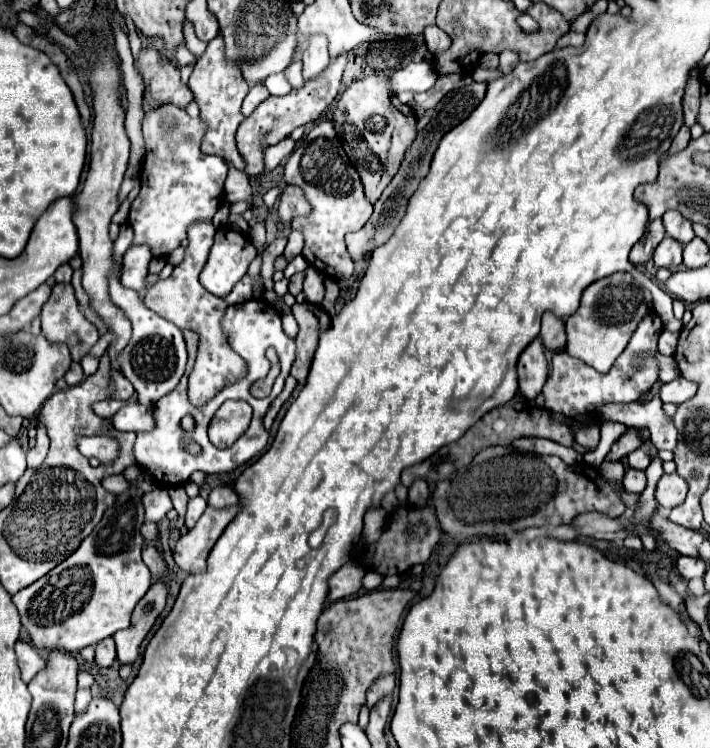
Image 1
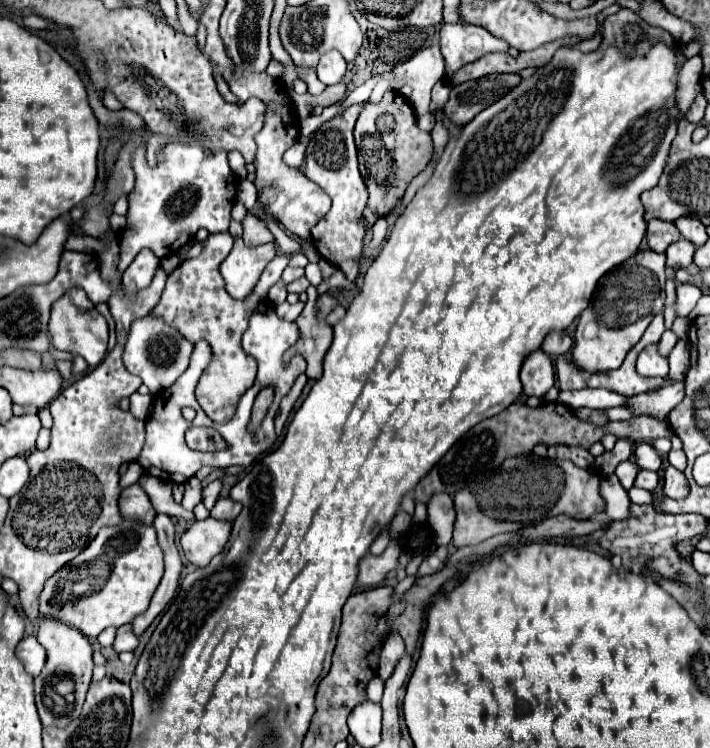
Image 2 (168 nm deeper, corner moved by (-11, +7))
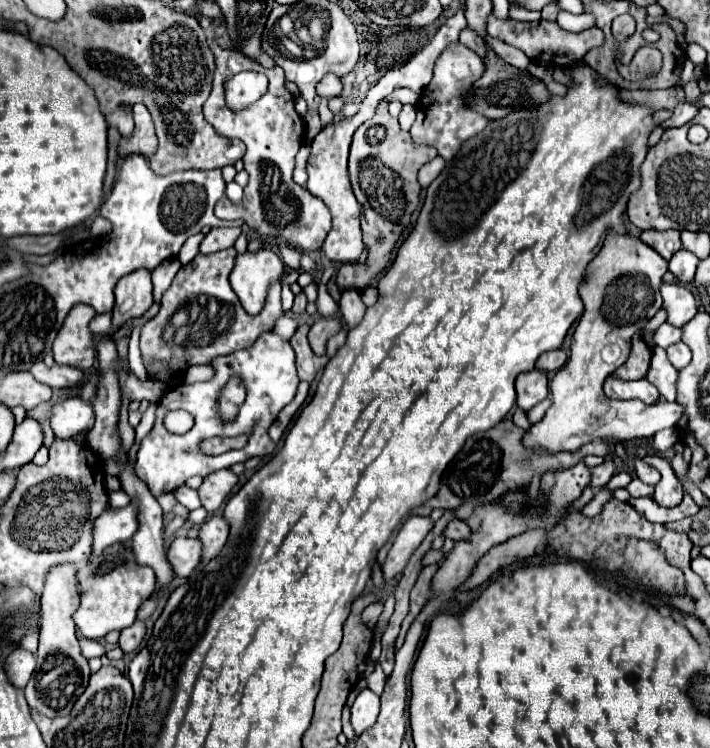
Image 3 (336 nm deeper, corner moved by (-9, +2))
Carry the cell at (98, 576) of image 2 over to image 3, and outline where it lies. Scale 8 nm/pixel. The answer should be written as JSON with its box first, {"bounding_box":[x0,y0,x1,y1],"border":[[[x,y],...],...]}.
{"bounding_box":[74,543,156,639],"border":[[[120,543],[108,547],[94,563],[84,565],[78,575],[82,583],[82,603],[74,613],[74,623],[88,639],[100,639],[112,629],[130,627],[140,603],[146,601],[156,587],[154,569],[136,565],[132,551],[124,549]]]}

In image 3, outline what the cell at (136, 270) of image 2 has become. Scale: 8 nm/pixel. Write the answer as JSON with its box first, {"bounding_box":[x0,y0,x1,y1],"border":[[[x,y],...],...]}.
{"bounding_box":[114,269,152,327],"border":[[[146,269],[134,271],[122,277],[114,289],[116,303],[114,303],[114,325],[122,327],[130,319],[144,315],[152,307],[152,281]]]}

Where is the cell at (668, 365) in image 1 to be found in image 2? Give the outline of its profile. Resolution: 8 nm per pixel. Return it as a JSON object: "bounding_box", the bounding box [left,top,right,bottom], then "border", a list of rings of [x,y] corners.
{"bounding_box":[636,344,668,378],"border":[[[650,344],[640,352],[636,370],[642,376],[662,376],[664,378],[668,376],[668,358],[660,356],[658,344]]]}

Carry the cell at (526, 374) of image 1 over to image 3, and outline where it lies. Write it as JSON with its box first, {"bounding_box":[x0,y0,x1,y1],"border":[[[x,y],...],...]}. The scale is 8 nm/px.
{"bounding_box":[516,371,548,411],"border":[[[530,371],[516,377],[516,405],[524,411],[530,411],[534,405],[548,397],[548,379],[544,371]]]}

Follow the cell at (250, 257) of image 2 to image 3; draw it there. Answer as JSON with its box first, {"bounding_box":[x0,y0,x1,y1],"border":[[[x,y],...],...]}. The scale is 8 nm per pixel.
{"bounding_box":[230,249,284,315],"border":[[[260,249],[256,253],[244,253],[236,257],[234,271],[230,273],[230,285],[238,295],[248,315],[258,315],[266,303],[268,289],[284,275],[282,259],[270,251]]]}

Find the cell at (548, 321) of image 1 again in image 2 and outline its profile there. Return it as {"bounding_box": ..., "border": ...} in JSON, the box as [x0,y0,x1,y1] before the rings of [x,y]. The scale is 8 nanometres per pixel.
{"bounding_box":[540,332,572,356],"border":[[[550,332],[546,338],[544,338],[544,342],[542,342],[542,346],[540,346],[546,354],[550,354],[550,356],[560,356],[560,354],[568,354],[570,352],[570,348],[572,348],[572,338],[570,338],[570,334],[568,332]]]}

